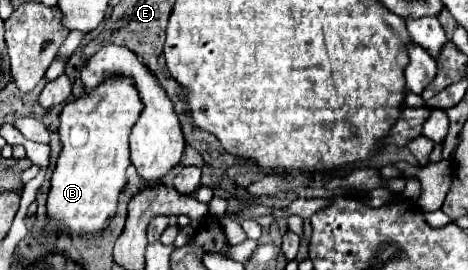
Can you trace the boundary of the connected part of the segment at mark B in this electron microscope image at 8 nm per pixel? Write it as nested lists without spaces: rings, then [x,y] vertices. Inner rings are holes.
[[[108,76],[108,80],[104,80],[96,90],[92,92],[84,92],[80,98],[76,98],[74,102],[68,102],[60,114],[60,140],[62,140],[62,154],[58,158],[58,164],[54,168],[54,174],[52,174],[52,188],[50,188],[50,194],[48,194],[48,224],[52,226],[50,228],[50,234],[54,234],[52,230],[68,230],[70,234],[82,234],[82,236],[94,236],[96,232],[100,232],[102,228],[106,228],[106,224],[114,218],[116,214],[116,206],[118,206],[118,194],[122,192],[122,188],[126,186],[126,170],[128,166],[132,164],[130,162],[130,152],[128,152],[128,136],[130,136],[130,130],[134,126],[134,122],[138,120],[140,112],[144,110],[144,104],[142,104],[142,98],[136,90],[136,86],[132,84],[132,78],[128,76]]]

